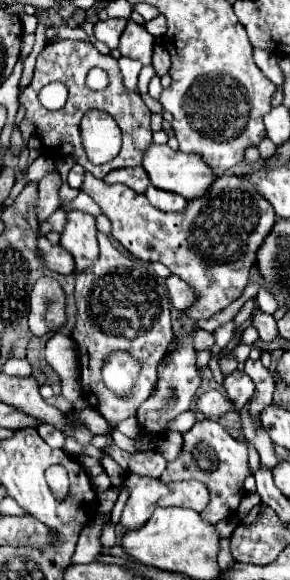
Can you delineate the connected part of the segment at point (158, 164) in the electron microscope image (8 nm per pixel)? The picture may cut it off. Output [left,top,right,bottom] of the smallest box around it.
[142,143,216,201]

